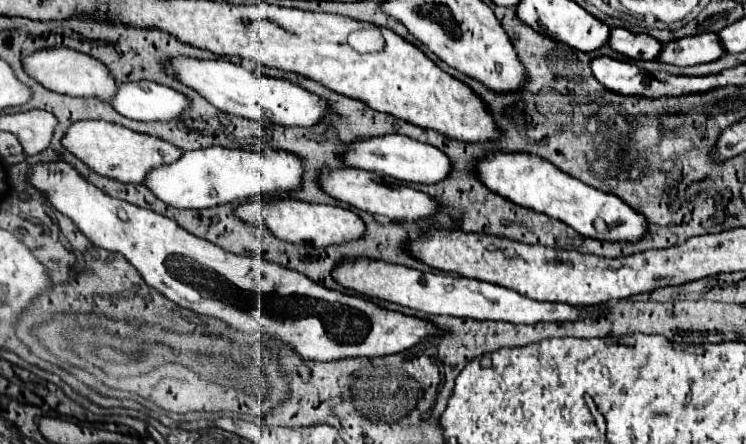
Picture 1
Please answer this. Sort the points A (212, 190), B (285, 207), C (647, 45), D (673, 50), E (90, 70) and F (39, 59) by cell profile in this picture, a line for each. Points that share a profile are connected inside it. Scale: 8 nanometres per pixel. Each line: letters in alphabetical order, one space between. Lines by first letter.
A
B
C
D
E F

